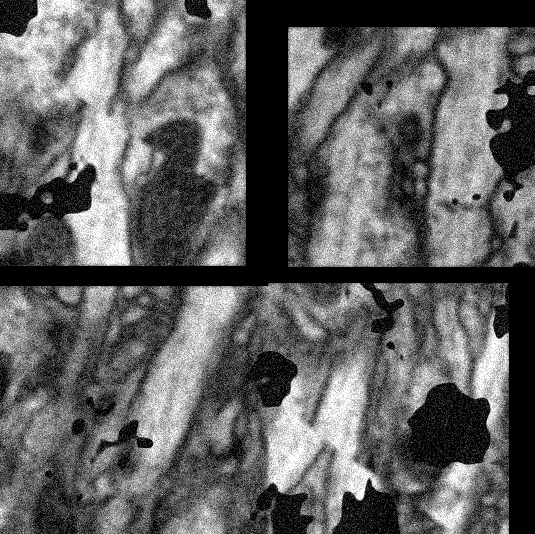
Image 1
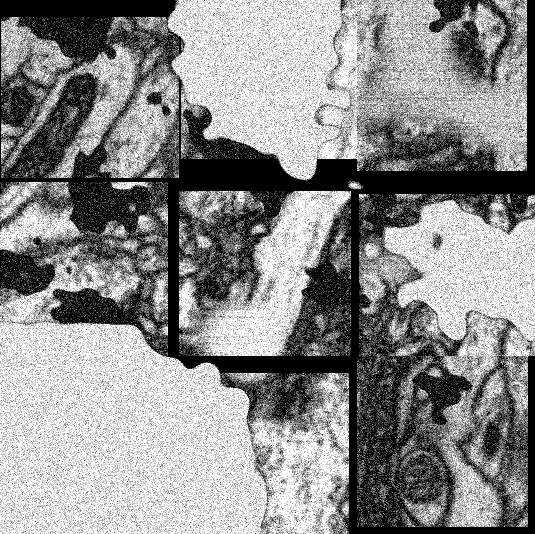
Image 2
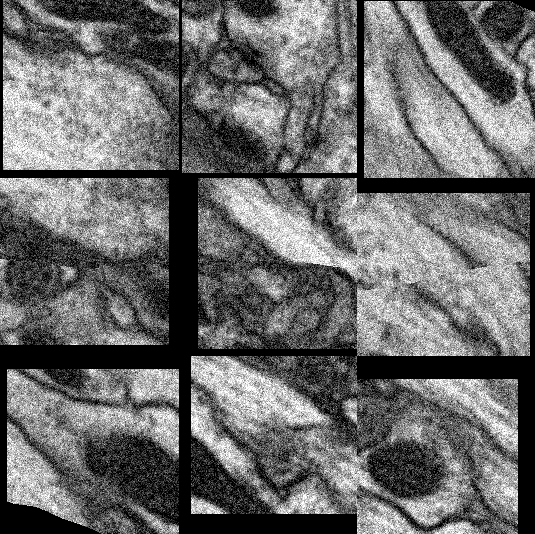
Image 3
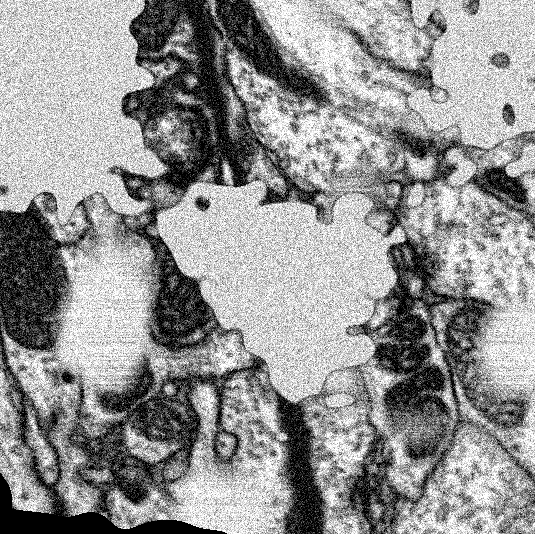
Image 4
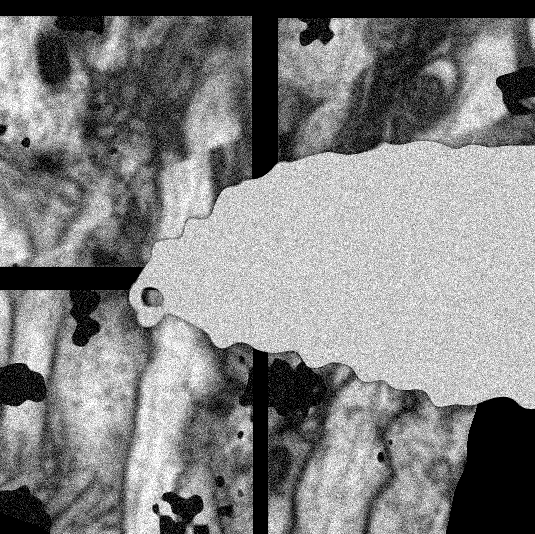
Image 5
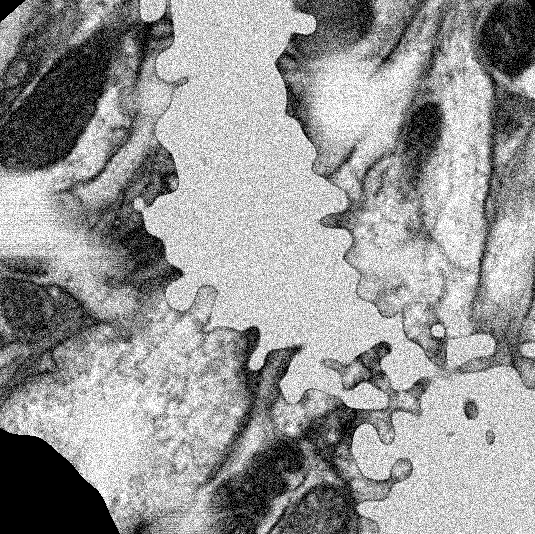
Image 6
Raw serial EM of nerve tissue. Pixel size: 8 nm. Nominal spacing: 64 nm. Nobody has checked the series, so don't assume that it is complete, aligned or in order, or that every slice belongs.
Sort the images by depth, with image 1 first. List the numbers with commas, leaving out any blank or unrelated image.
1, 5, 2, 3, 6, 4

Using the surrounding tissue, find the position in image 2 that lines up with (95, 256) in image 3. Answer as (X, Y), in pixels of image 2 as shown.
(368, 379)

